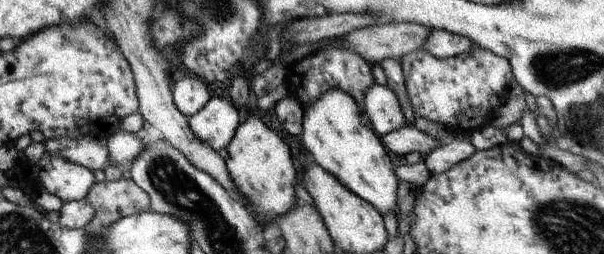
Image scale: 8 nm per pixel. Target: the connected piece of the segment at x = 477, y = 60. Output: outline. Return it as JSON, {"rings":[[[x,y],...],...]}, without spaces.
{"rings":[[[473,46],[461,54],[442,59],[435,58],[419,48],[405,53],[398,58],[397,62],[404,69],[404,85],[415,118],[422,116],[431,122],[439,122],[455,133],[473,134],[485,126],[490,126],[490,116],[493,110],[505,103],[509,97],[508,83],[513,80],[507,59],[477,46]]]}

